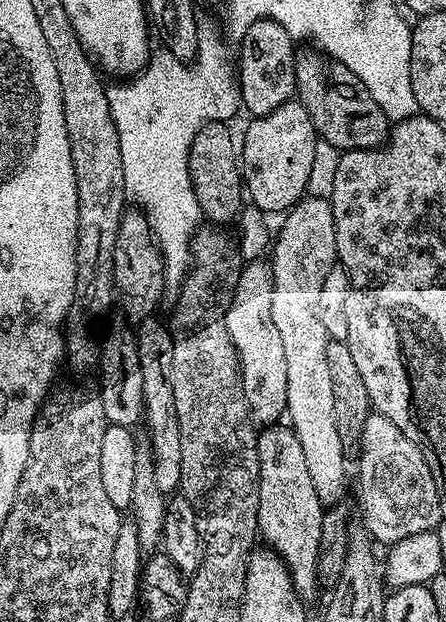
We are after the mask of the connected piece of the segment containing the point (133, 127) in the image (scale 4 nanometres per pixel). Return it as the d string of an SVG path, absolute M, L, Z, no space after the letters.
M202 27L197 34L197 55L193 57L191 66L175 58L171 52L158 50L150 55L140 75L122 83L125 84L122 88L117 84L120 83L110 83L105 93L111 106L111 118L115 118L115 130L119 134L125 199L140 209L149 223L165 263L165 287L173 290L178 287L179 274L184 273L193 262L193 236L203 224L199 201L195 198L191 174L188 173L189 147L205 123L210 120L229 122L237 108L239 112L239 84L235 77L235 66L220 34L213 28Z

